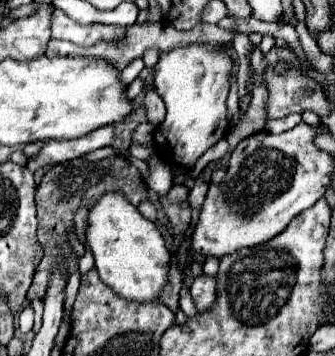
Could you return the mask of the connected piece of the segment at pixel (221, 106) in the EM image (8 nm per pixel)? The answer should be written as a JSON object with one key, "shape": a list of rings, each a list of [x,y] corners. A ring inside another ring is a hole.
{"shape":[[[205,44],[173,48],[161,54],[155,64],[155,90],[167,106],[167,116],[155,132],[155,144],[171,152],[177,164],[193,166],[197,158],[211,148],[211,144],[225,138],[231,128],[225,108],[231,66],[233,62],[225,50],[211,52]]]}

